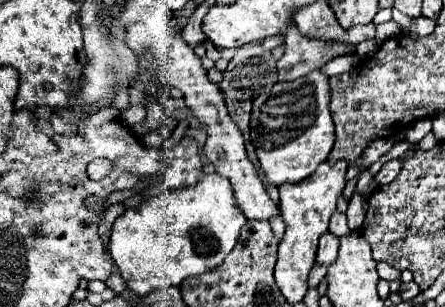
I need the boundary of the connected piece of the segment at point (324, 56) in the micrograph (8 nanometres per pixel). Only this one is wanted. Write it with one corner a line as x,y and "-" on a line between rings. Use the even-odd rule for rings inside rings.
291,21
289,33
285,35
285,55
277,61
279,81
295,81
305,77
313,69
323,67
327,61
353,51
355,47
341,41
317,41
301,37
295,23

